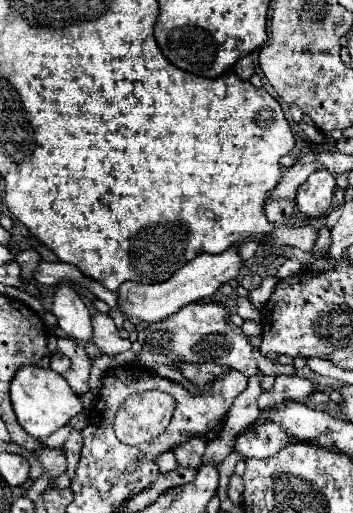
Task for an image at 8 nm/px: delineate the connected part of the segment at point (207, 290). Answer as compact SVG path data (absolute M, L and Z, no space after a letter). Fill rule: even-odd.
M231 246L221 254L197 254L175 276L171 276L171 280L167 280L163 284L151 284L151 286L139 284L139 282L121 284L117 290L119 292L119 310L125 316L135 316L143 322L159 322L159 320L175 314L179 308L215 294L221 284L239 276L241 266L243 266L243 260L239 256L237 246Z

